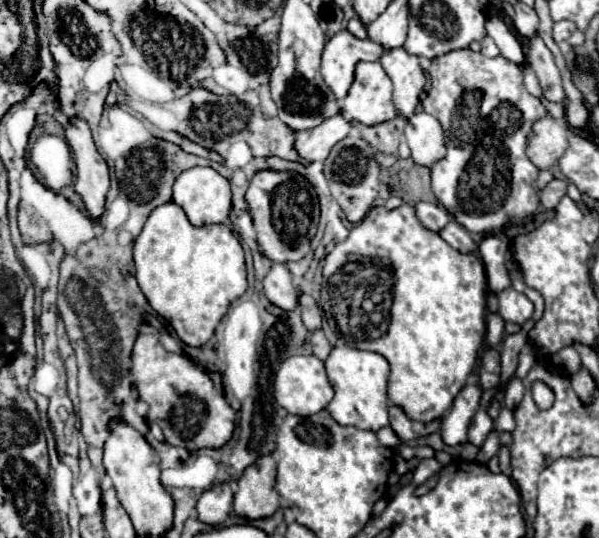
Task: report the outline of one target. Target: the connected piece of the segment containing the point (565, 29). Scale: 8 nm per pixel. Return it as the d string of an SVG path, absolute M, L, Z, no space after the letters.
M567 19L557 21L555 27L553 27L553 37L555 37L557 43L561 43L561 41L565 41L565 39L575 31L575 29L577 29L577 27L575 27L573 21L567 21Z

